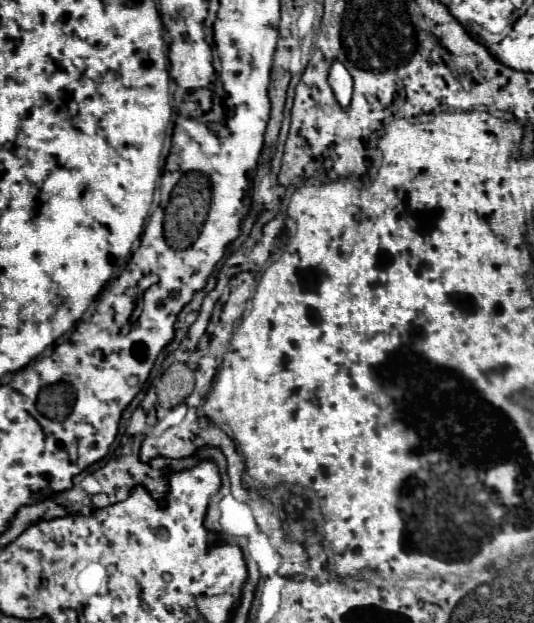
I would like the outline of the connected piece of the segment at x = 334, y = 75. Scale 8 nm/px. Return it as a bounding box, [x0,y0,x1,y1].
[328,62,352,108]

